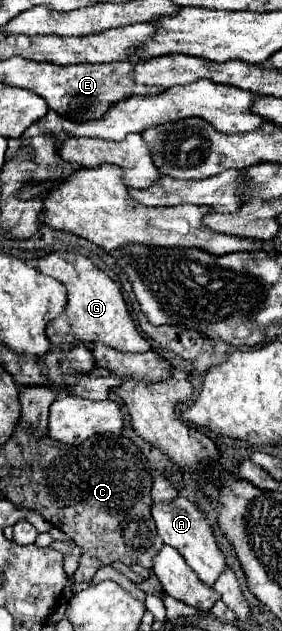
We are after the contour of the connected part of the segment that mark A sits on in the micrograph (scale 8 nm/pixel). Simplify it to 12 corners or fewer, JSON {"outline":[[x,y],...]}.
{"outline":[[184,496],[154,502],[164,544],[214,584],[226,566],[204,514]]}

